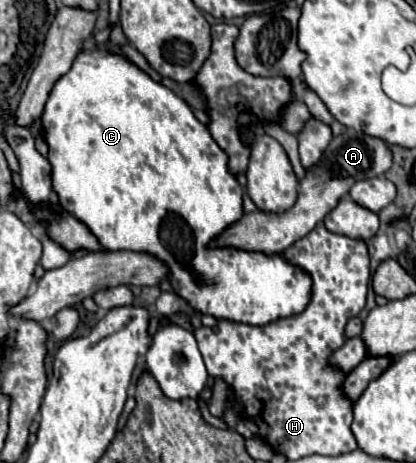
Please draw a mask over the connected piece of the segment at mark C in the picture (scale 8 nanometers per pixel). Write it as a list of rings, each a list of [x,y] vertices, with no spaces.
[[[81,49],[71,65],[71,69],[53,85],[49,99],[45,103],[43,115],[43,135],[49,145],[49,163],[51,163],[51,183],[53,189],[59,197],[59,203],[65,211],[75,215],[79,221],[83,221],[93,235],[99,239],[99,243],[109,249],[109,251],[145,251],[161,261],[167,263],[169,267],[169,281],[179,297],[183,297],[195,311],[201,315],[213,315],[215,319],[227,319],[227,321],[237,321],[237,323],[247,323],[247,325],[267,325],[271,321],[277,321],[281,317],[297,315],[301,313],[311,297],[311,277],[301,271],[299,267],[293,267],[287,263],[279,253],[277,255],[265,255],[265,253],[249,253],[249,251],[239,251],[239,249],[209,249],[209,241],[215,239],[227,225],[233,225],[243,217],[243,189],[239,187],[235,175],[227,169],[227,155],[219,145],[213,141],[209,129],[197,121],[189,105],[177,97],[171,89],[161,85],[159,81],[153,81],[145,71],[141,71],[135,63],[125,59],[123,55],[101,51],[101,49]]]

